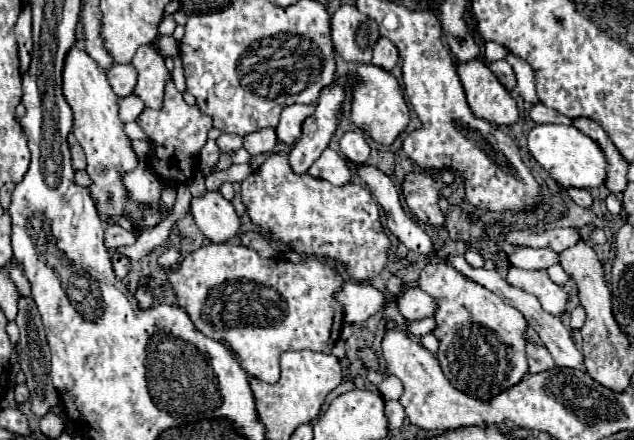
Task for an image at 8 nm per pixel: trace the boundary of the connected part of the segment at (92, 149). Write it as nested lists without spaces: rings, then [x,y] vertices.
[[[72,47],[64,59],[62,91],[74,113],[72,133],[78,139],[78,143],[82,145],[86,159],[88,159],[86,171],[92,179],[90,195],[96,201],[100,215],[114,217],[118,225],[132,231],[132,227],[134,227],[132,221],[122,217],[128,197],[126,197],[126,189],[122,187],[120,175],[126,171],[132,171],[138,165],[138,159],[130,147],[130,139],[124,133],[124,123],[118,117],[118,97],[114,95],[114,91],[106,79],[106,71],[86,51]]]

